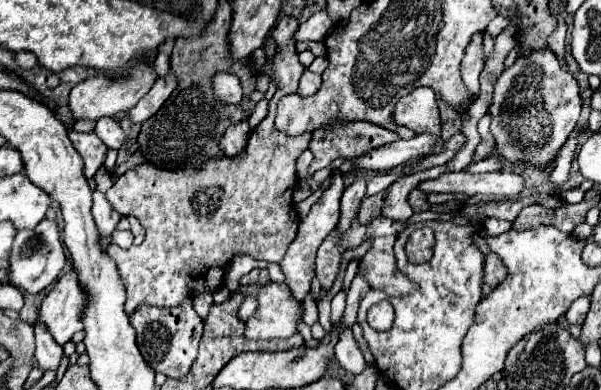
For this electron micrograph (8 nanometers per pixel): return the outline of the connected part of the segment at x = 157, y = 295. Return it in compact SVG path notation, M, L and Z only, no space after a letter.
M284 16L272 32L278 50L270 68L278 90L270 100L268 116L252 130L244 152L234 158L210 158L198 170L162 170L154 164L140 164L118 176L106 192L106 198L118 213L136 216L146 230L142 246L128 250L108 246L108 254L118 264L128 292L128 314L144 302L172 308L202 288L216 290L222 286L228 260L236 254L280 262L296 238L298 214L292 204L292 192L298 184L296 160L308 148L310 132L288 136L274 128L278 100L298 92L304 70L292 38L296 30L298 22Z

